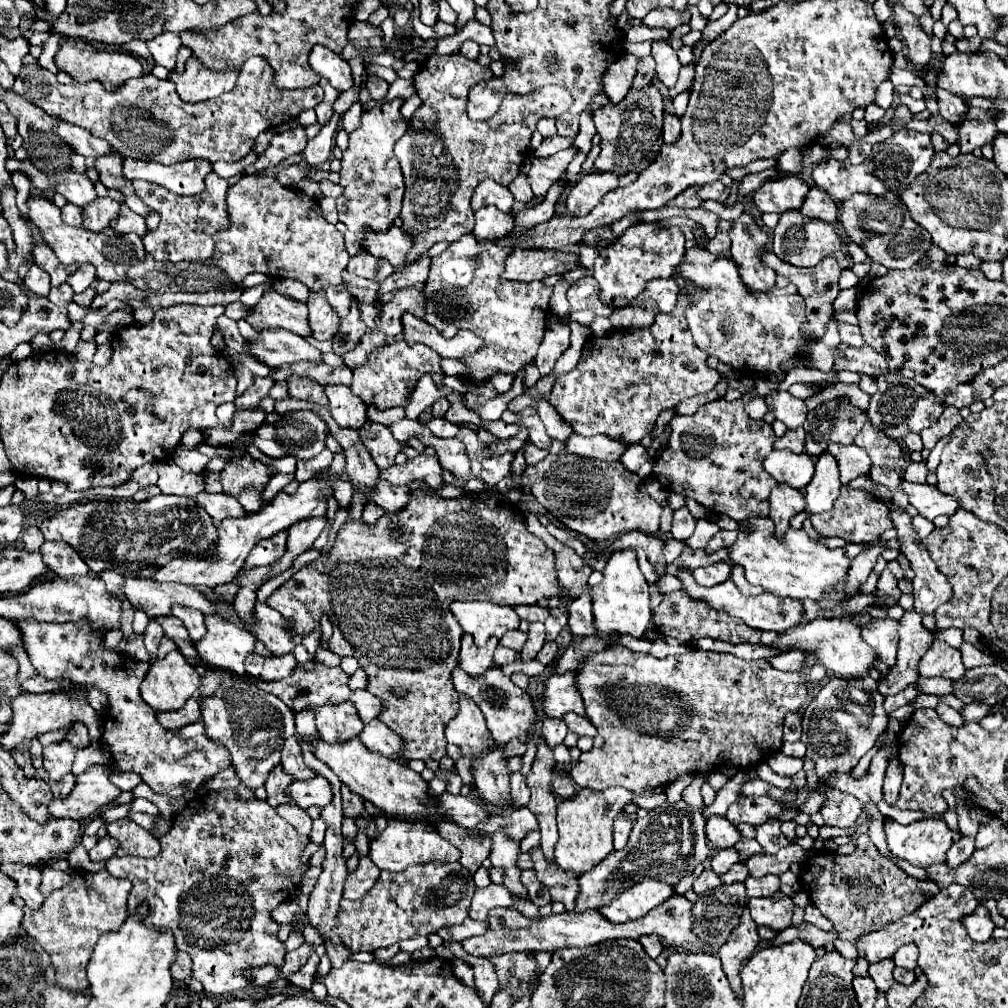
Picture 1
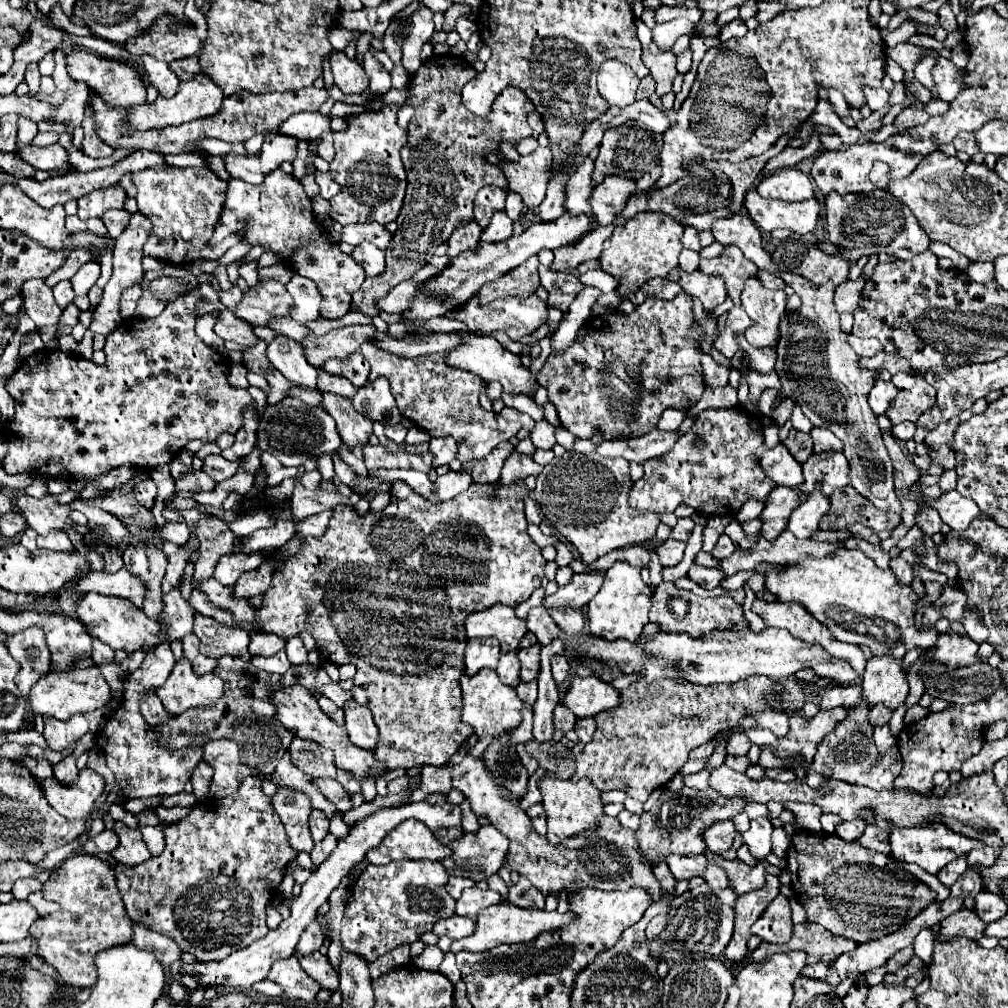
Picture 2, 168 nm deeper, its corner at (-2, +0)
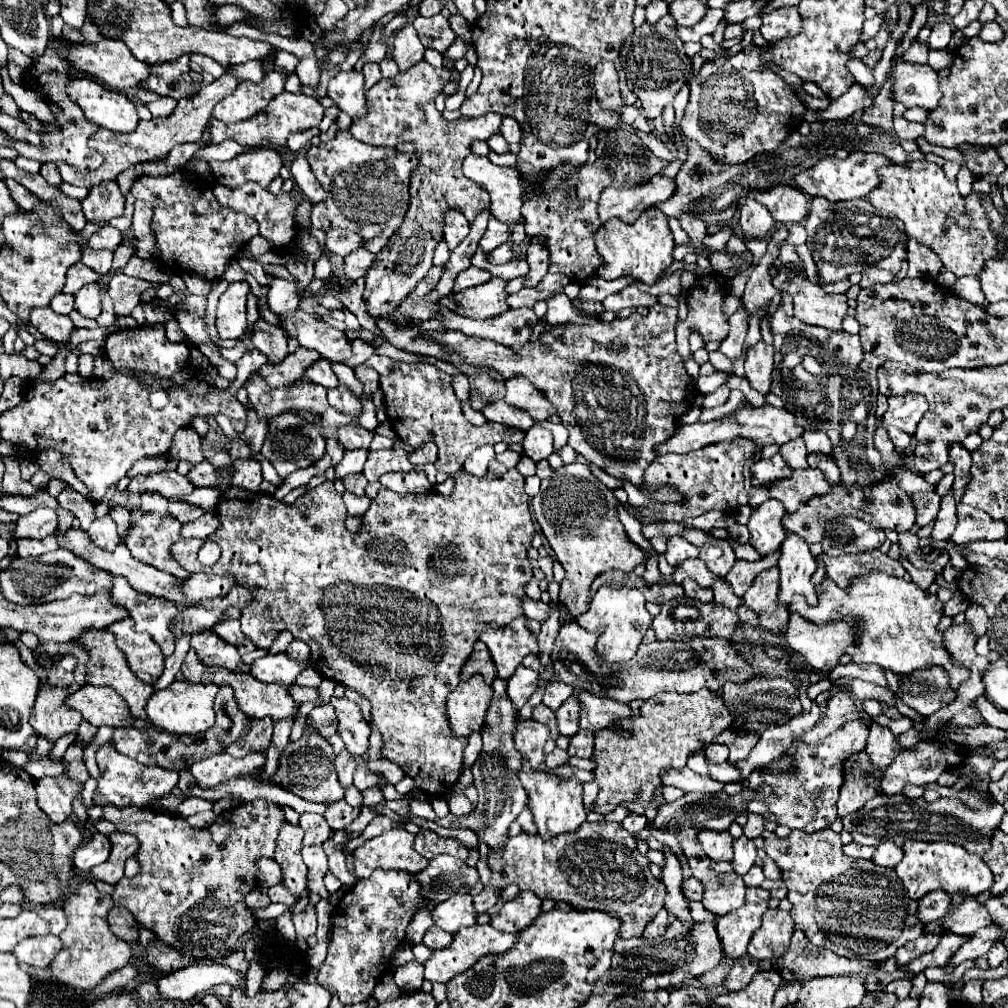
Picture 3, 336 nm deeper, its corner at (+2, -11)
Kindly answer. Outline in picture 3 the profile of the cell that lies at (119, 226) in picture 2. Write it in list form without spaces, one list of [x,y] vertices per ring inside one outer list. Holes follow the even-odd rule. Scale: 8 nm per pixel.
[[[106,225],[106,227],[102,227],[98,233],[94,233],[90,237],[88,245],[94,247],[94,249],[110,249],[110,251],[114,251],[120,245],[120,241],[122,241],[120,231],[110,227],[110,225]]]

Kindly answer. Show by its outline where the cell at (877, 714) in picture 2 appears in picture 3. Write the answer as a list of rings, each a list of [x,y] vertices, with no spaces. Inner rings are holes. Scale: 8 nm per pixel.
[[[850,721],[838,731],[828,735],[820,745],[798,745],[790,757],[790,767],[780,775],[774,775],[768,767],[762,771],[762,787],[770,787],[770,795],[764,799],[766,809],[778,819],[778,825],[788,829],[800,829],[804,833],[816,833],[830,827],[836,819],[836,801],[844,785],[844,761],[862,751],[868,739],[868,727],[862,721]]]

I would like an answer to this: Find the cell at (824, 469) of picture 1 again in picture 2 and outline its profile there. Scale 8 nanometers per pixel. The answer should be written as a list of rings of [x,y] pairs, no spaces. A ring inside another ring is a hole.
[[[816,484],[814,492],[806,496],[806,500],[792,512],[788,530],[798,538],[808,538],[816,532],[820,518],[830,510],[830,498],[822,492],[822,486]]]

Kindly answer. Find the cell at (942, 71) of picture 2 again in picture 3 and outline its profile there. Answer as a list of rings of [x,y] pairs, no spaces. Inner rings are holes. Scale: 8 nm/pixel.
[[[902,57],[894,59],[892,67],[892,101],[904,107],[922,107],[932,111],[942,93],[938,91],[938,73],[930,65],[908,63]]]

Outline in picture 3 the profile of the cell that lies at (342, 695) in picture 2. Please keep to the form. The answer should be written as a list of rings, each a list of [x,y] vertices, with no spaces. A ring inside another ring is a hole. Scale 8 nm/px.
[[[292,685],[288,689],[290,697],[296,701],[296,703],[304,703],[304,701],[316,701],[318,699],[318,691],[316,689],[310,689],[310,687],[300,687],[300,685]]]

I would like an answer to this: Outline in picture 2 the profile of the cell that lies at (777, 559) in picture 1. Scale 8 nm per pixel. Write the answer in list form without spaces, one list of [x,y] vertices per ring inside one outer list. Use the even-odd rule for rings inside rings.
[[[838,548],[832,554],[816,558],[806,554],[798,564],[786,564],[782,570],[764,574],[766,590],[782,602],[800,602],[806,610],[826,624],[834,638],[856,646],[868,644],[874,656],[892,654],[902,658],[908,650],[933,648],[938,638],[936,628],[916,628],[914,602],[920,598],[910,586],[900,586],[892,570],[882,570],[860,550]],[[832,616],[840,616],[836,622]]]

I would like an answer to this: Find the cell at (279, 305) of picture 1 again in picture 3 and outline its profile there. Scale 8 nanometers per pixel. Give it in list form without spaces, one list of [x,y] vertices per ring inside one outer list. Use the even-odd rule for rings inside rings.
[[[244,281],[230,283],[218,303],[216,325],[220,339],[240,339],[246,331],[246,295],[250,285]]]

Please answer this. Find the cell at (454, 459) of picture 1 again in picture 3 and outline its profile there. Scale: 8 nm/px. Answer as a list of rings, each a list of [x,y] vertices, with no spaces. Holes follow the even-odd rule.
[[[424,443],[420,449],[410,453],[410,461],[414,465],[418,463],[434,463],[438,459],[438,449],[434,447],[434,443]]]

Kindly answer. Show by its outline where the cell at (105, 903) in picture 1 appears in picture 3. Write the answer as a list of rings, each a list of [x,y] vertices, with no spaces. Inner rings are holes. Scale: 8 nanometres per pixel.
[[[86,879],[80,881],[74,887],[74,891],[70,891],[70,895],[64,897],[64,901],[66,903],[62,909],[68,917],[68,927],[60,935],[62,951],[50,963],[50,973],[58,981],[62,981],[70,987],[90,991],[110,973],[126,967],[130,957],[132,957],[132,951],[130,951],[130,945],[126,941],[112,935],[108,921],[106,921],[110,905],[114,905],[112,897],[100,893],[92,881],[86,881]]]

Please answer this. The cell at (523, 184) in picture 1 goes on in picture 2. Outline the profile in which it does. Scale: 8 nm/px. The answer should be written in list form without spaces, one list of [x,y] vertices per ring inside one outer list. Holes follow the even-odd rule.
[[[508,192],[508,198],[506,198],[506,212],[510,212],[514,220],[518,220],[518,218],[524,216],[526,210],[530,210],[530,208],[524,204],[522,196],[516,194],[516,192]]]

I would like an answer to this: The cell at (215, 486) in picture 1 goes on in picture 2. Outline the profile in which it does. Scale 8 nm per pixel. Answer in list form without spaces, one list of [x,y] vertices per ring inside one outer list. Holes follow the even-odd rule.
[[[206,456],[204,458],[204,472],[214,480],[214,482],[222,482],[228,480],[240,466],[236,462],[228,462],[222,456]]]

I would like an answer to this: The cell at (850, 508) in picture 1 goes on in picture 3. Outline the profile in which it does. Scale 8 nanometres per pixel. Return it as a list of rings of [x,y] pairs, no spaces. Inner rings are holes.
[[[896,477],[882,479],[882,481],[874,483],[872,487],[836,483],[826,495],[812,497],[802,507],[798,507],[798,511],[786,513],[782,517],[782,525],[788,531],[800,535],[806,543],[820,543],[822,537],[824,537],[826,521],[834,519],[838,515],[856,515],[858,519],[866,521],[868,525],[872,525],[876,529],[896,529],[898,533],[902,533],[902,531],[912,529],[914,519],[916,519],[916,509],[914,509],[914,503],[912,503],[912,495],[898,487]]]

